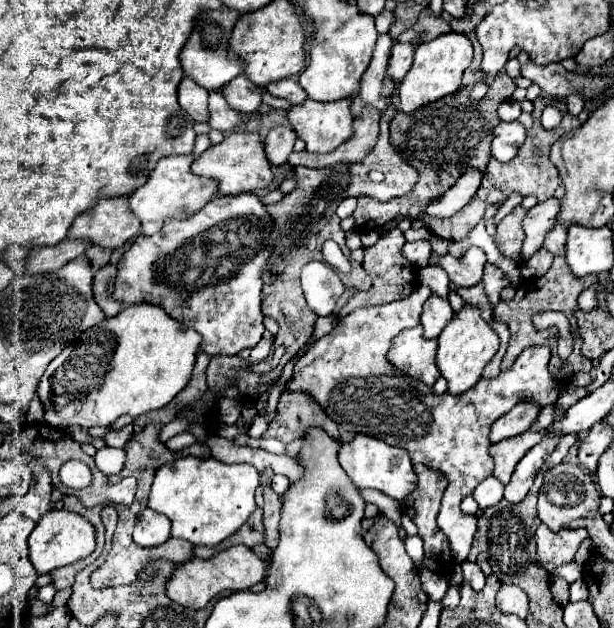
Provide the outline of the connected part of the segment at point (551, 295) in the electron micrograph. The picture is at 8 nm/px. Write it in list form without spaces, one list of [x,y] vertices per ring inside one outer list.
[[[554,257],[552,267],[548,269],[548,273],[540,279],[526,279],[520,283],[520,287],[516,289],[516,295],[512,301],[500,301],[494,309],[494,317],[502,323],[506,323],[510,327],[510,345],[506,349],[506,355],[502,359],[502,371],[506,371],[516,357],[526,349],[526,347],[534,347],[538,345],[538,335],[540,331],[532,325],[532,315],[542,313],[542,311],[562,311],[564,315],[574,315],[574,311],[578,311],[578,295],[596,285],[598,277],[596,275],[586,275],[586,277],[574,277],[564,261],[564,257]]]

